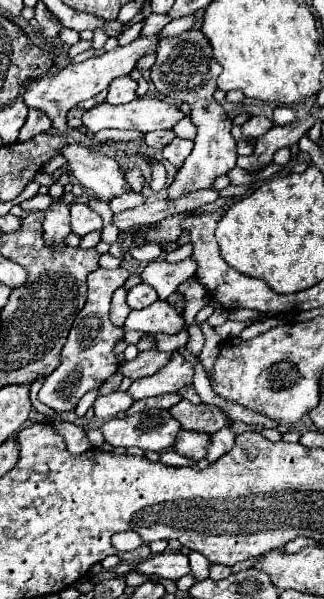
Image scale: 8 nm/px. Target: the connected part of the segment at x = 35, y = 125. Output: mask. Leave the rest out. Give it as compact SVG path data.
M29 109L29 115L27 115L27 121L25 125L21 127L19 131L19 143L23 141L29 141L33 139L35 135L39 133L47 133L51 129L51 119L43 113L43 111L37 111L37 109Z

